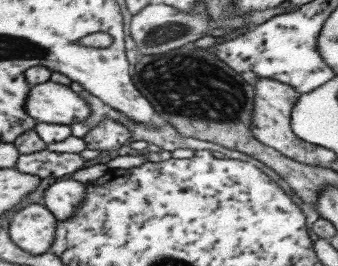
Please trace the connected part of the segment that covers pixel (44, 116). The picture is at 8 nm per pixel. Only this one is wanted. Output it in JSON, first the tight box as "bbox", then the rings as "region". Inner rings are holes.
{"bbox":[24,82,90,123],"region":[[[43,82],[30,86],[24,105],[26,114],[35,122],[61,123],[84,122],[90,109],[86,102],[68,86]]]}

